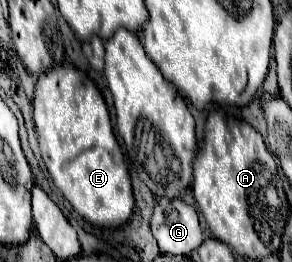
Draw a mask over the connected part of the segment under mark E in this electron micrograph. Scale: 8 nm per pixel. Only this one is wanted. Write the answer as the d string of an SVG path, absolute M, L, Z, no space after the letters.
M55 65L37 77L33 119L47 171L75 211L93 225L127 223L133 213L133 191L101 91L95 87L87 95L87 89L81 87L81 73L73 65Z

